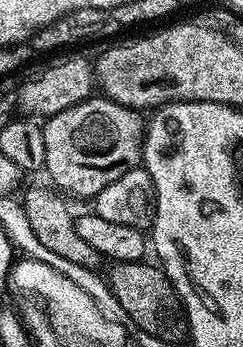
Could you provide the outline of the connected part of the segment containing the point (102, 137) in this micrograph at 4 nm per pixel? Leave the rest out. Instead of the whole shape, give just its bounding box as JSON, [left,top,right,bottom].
[43,96,146,199]

